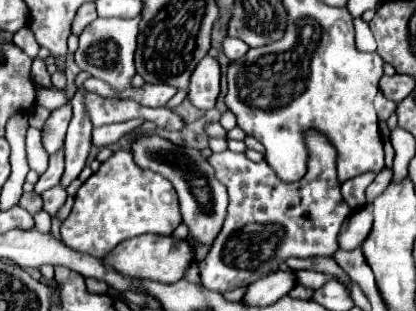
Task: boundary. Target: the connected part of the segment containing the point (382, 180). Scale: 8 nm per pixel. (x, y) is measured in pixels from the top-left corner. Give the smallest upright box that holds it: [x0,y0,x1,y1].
[366,169,392,203]

